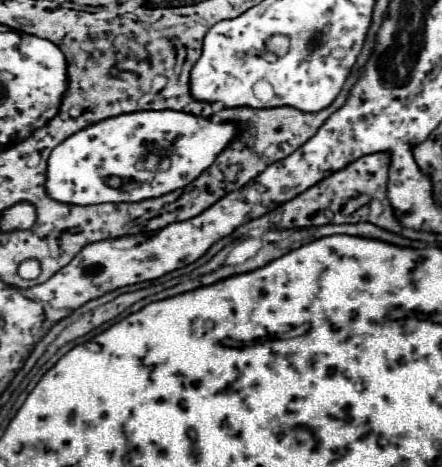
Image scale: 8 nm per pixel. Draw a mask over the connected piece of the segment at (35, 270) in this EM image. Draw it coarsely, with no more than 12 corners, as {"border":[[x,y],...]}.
{"border":[[36,259],[24,261],[18,269],[22,279],[36,279],[40,263]]}

